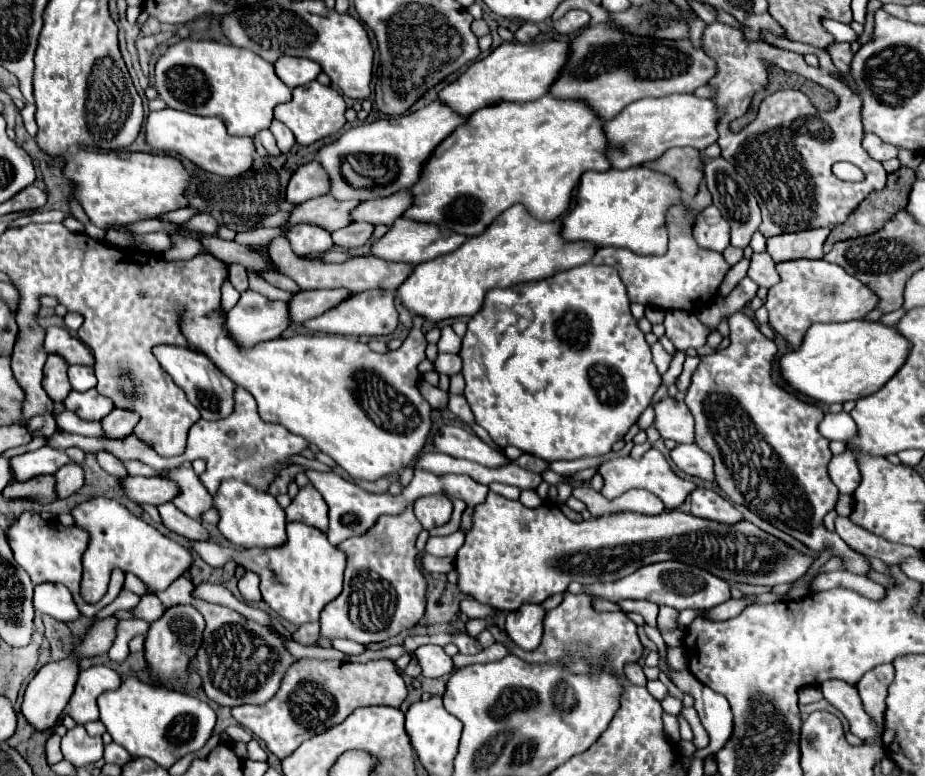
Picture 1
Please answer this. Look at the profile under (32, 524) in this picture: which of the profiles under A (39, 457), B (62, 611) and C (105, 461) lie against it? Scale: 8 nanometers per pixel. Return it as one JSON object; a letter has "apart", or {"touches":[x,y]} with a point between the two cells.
{"A":"apart","B":{"touches":[68,591]},"C":"apart"}

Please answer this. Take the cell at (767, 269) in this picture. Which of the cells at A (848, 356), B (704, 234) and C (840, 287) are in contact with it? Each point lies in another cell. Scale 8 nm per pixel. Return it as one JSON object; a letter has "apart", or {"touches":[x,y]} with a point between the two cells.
{"A":"apart","B":"apart","C":{"touches":[778,275]}}

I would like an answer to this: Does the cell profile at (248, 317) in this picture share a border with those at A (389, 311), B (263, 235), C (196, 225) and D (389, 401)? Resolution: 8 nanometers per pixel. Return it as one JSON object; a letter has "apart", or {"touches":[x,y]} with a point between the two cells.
{"A":"apart","B":"apart","C":"apart","D":{"touches":[236,342]}}

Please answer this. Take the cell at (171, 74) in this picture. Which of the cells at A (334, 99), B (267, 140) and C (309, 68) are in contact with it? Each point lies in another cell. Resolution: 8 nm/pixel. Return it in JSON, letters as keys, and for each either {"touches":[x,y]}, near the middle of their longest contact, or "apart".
{"A":{"touches":[281,103]},"B":{"touches":[261,131]},"C":{"touches":[279,77]}}

